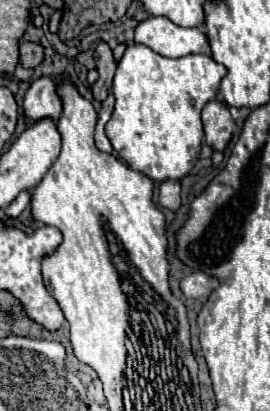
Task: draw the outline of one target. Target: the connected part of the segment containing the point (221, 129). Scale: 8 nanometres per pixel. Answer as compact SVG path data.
M211 100L205 104L201 118L203 118L205 142L213 150L225 150L237 131L237 126L229 114L229 108L219 100Z

